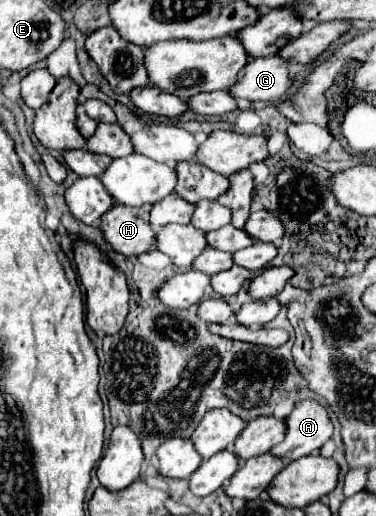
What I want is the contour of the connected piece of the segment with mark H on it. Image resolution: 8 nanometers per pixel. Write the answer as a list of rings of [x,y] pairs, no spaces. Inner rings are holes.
[[[113,205],[105,211],[99,223],[105,243],[127,257],[147,253],[155,243],[155,231],[149,225],[149,209],[151,205],[139,209]]]

